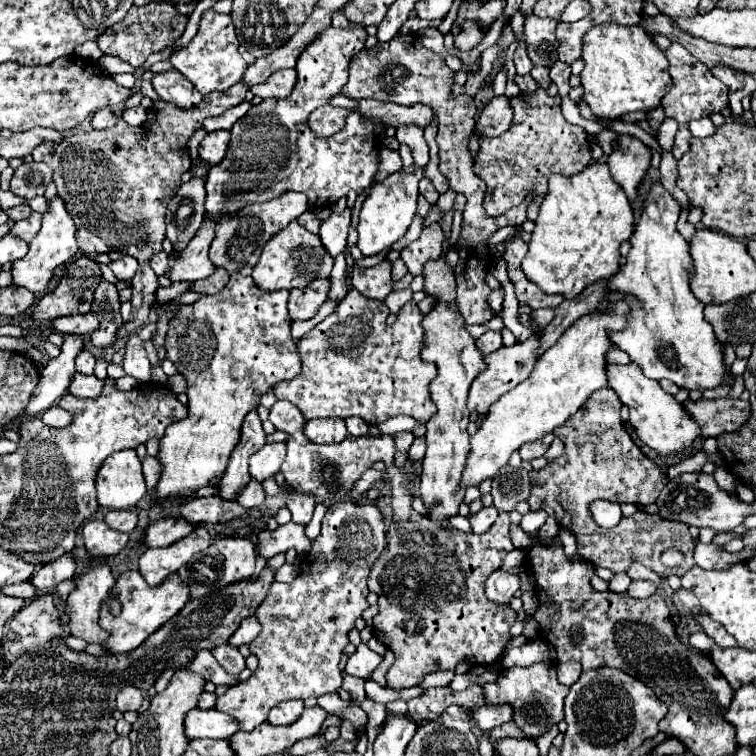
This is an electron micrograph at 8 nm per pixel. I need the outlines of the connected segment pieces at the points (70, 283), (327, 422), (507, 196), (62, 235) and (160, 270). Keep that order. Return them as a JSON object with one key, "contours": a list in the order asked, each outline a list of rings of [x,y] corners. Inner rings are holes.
{"contours":[[[[81,257],[69,263],[57,289],[45,293],[45,297],[33,307],[33,319],[37,323],[51,323],[57,317],[89,313],[99,281],[101,271],[97,261]]],[[[327,417],[327,419],[311,419],[305,423],[305,435],[317,443],[341,443],[349,433],[345,429],[345,421],[339,417]]],[[[537,89],[533,93],[521,93],[511,99],[515,111],[511,127],[499,137],[481,137],[479,151],[475,155],[475,175],[487,183],[485,211],[491,217],[503,215],[507,209],[517,207],[527,193],[535,191],[535,199],[529,205],[527,219],[535,221],[539,205],[547,193],[547,181],[553,173],[575,175],[591,161],[589,135],[565,121],[561,113],[561,97],[551,97],[547,91]]],[[[59,197],[51,199],[49,201],[49,211],[43,215],[43,225],[41,225],[41,231],[35,235],[35,239],[29,243],[29,253],[27,257],[19,259],[13,263],[13,285],[15,287],[23,287],[31,293],[43,293],[47,291],[47,285],[55,273],[57,267],[69,263],[79,247],[77,247],[77,241],[75,241],[75,223],[71,221],[71,215],[67,213],[63,201],[59,201]]],[[[159,251],[159,253],[155,253],[155,257],[151,257],[149,265],[155,271],[155,275],[167,275],[167,271],[169,271],[169,255],[165,251]]]]}

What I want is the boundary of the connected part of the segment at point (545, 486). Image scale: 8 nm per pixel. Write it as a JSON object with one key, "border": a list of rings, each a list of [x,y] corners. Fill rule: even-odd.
{"border":[[[609,387],[597,389],[585,401],[585,405],[569,419],[569,427],[561,437],[561,441],[567,441],[563,455],[549,461],[545,469],[532,470],[529,473],[533,485],[529,505],[533,511],[539,511],[543,503],[549,505],[555,511],[559,525],[577,535],[577,553],[595,567],[607,567],[613,573],[619,573],[627,571],[631,563],[639,561],[661,577],[681,577],[683,573],[687,573],[687,569],[695,565],[695,545],[691,541],[689,527],[684,523],[665,521],[659,515],[647,515],[643,511],[637,511],[631,517],[623,517],[621,523],[613,529],[603,529],[595,525],[595,521],[591,521],[591,501],[607,499],[615,503],[653,503],[655,495],[659,495],[659,489],[665,487],[669,481],[661,467],[647,459],[633,443],[631,435],[621,423],[619,411],[621,401],[615,393],[611,393]],[[671,547],[677,547],[685,553],[683,567],[669,569],[661,563],[661,553]]]}

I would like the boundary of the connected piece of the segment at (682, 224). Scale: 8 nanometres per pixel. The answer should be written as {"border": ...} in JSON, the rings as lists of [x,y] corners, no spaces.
{"border":[[[690,205],[687,209],[683,209],[680,213],[679,220],[677,222],[677,229],[679,233],[687,240],[691,240],[691,237],[695,234],[695,226],[687,222],[687,218],[692,206]]]}

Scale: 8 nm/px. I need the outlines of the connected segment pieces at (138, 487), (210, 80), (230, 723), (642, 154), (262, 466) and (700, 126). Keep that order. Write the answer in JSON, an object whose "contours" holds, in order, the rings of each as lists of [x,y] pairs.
{"contours":[[[[119,451],[103,461],[97,479],[97,501],[107,509],[131,509],[145,495],[141,461],[135,451]]],[[[207,9],[207,11],[203,11],[201,23],[199,23],[199,33],[195,35],[195,39],[187,47],[173,53],[169,61],[179,73],[185,73],[185,77],[203,95],[207,95],[213,91],[225,91],[231,85],[235,85],[237,81],[241,81],[241,75],[247,69],[247,63],[243,61],[243,57],[239,55],[237,49],[239,49],[239,39],[237,39],[231,17],[225,13],[217,13],[215,9]]],[[[191,709],[185,717],[185,733],[189,739],[229,739],[239,731],[239,723],[217,709]]],[[[619,135],[615,139],[615,149],[607,159],[607,165],[611,169],[613,179],[623,187],[629,199],[635,199],[637,185],[641,183],[645,171],[651,163],[651,151],[649,147],[631,137],[631,135]]],[[[271,443],[257,451],[249,461],[249,475],[251,479],[263,483],[265,479],[273,477],[279,471],[279,465],[285,457],[285,443]]],[[[707,117],[697,119],[697,121],[691,121],[689,129],[691,129],[691,133],[697,133],[697,137],[709,137],[709,135],[715,133],[715,125]]]]}

